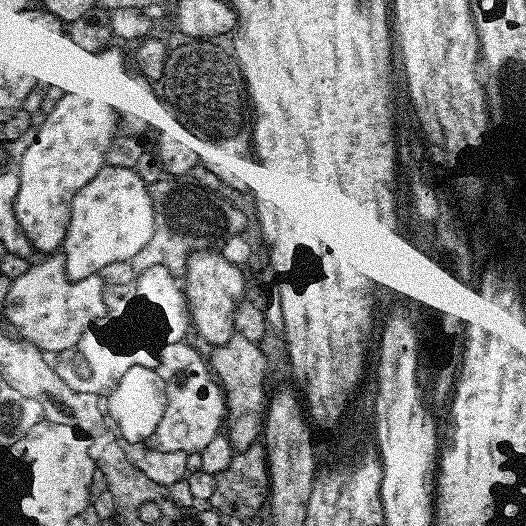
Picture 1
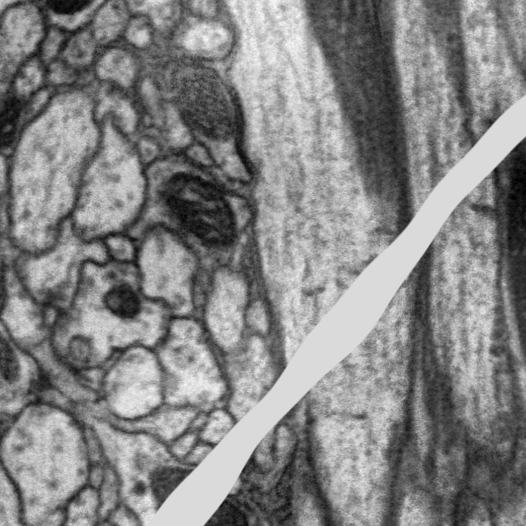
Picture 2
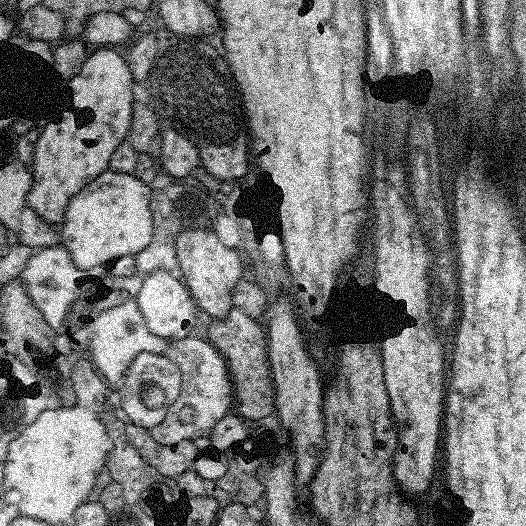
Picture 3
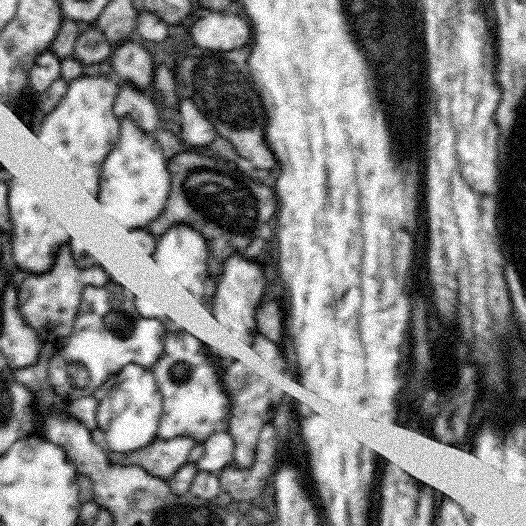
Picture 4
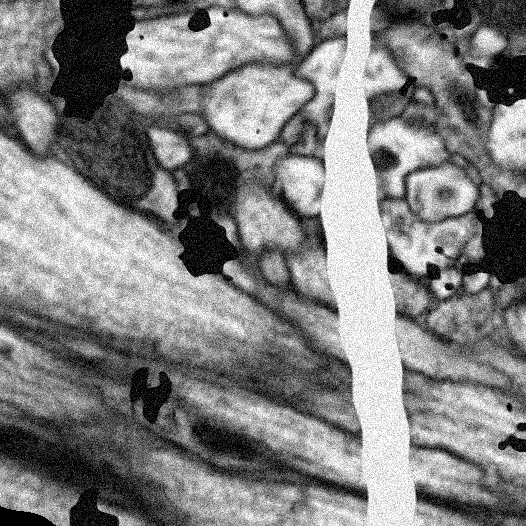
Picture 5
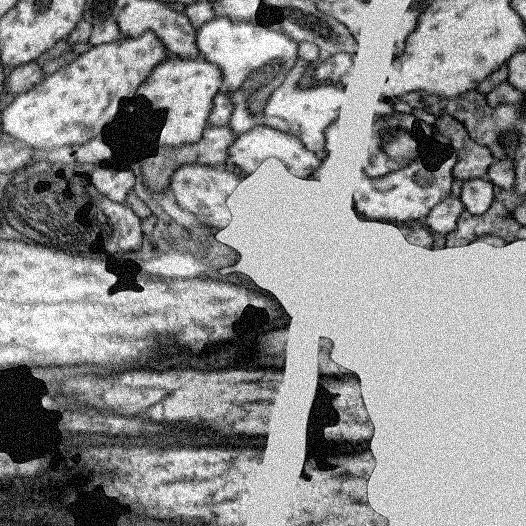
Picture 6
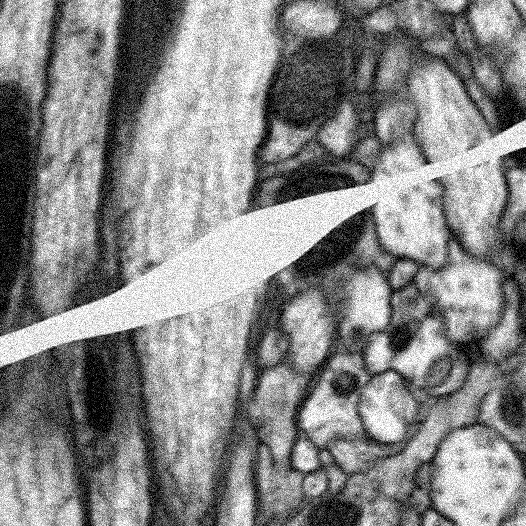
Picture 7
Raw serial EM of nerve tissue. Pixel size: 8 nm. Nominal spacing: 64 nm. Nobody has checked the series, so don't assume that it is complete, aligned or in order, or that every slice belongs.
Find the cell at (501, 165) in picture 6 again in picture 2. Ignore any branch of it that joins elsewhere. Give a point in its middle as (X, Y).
(183, 444)

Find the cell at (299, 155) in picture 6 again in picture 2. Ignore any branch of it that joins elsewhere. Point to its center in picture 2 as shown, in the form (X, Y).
(168, 266)

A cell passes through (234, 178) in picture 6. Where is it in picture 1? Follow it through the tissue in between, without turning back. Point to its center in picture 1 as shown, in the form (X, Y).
(215, 288)

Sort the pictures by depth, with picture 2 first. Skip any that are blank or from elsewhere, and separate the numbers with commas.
2, 4, 7, 1, 5, 3, 6

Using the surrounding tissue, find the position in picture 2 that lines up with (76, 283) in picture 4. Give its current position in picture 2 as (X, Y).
(75, 258)

